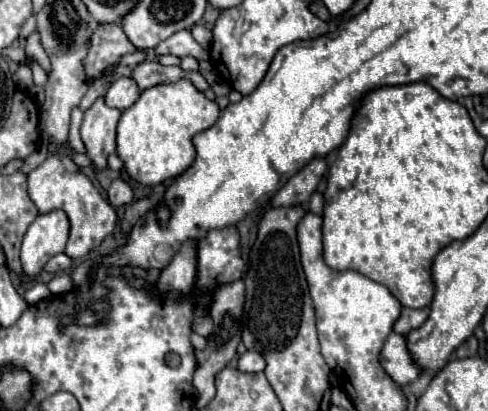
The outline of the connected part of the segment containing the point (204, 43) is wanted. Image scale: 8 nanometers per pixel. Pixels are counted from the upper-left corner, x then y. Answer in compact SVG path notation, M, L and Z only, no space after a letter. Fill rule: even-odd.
M195 25L193 29L191 29L191 33L193 33L193 37L197 39L197 43L201 45L201 47L205 47L205 49L209 49L209 45L211 45L211 31L205 27L205 25Z

